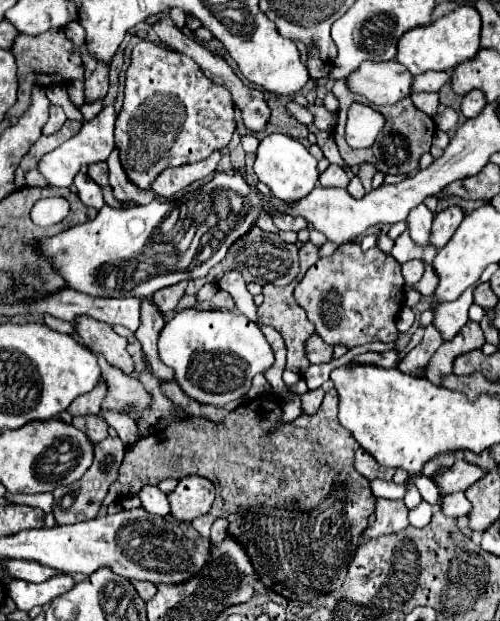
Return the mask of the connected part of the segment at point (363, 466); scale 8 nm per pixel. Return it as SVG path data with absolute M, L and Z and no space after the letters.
M359 448L355 452L355 470L365 476L367 480L373 480L373 478L381 478L381 480L391 480L393 474L395 474L395 468L385 468L385 466L379 466L375 462L375 458L365 452L363 448Z

